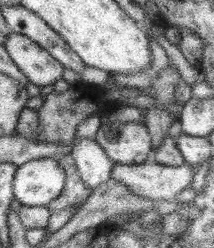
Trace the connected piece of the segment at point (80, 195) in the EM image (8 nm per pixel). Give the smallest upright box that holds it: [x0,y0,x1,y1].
[47,153,93,212]

